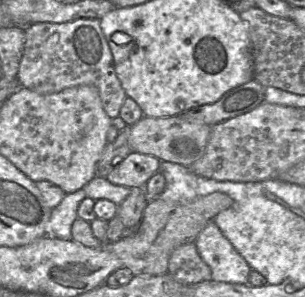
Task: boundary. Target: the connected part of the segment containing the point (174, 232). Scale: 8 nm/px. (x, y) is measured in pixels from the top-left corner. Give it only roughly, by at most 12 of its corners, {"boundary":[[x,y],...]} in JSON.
{"boundary":[[220,192],[185,204],[155,198],[133,234],[105,244],[78,217],[72,240],[112,252],[133,276],[162,275],[230,208]]}

